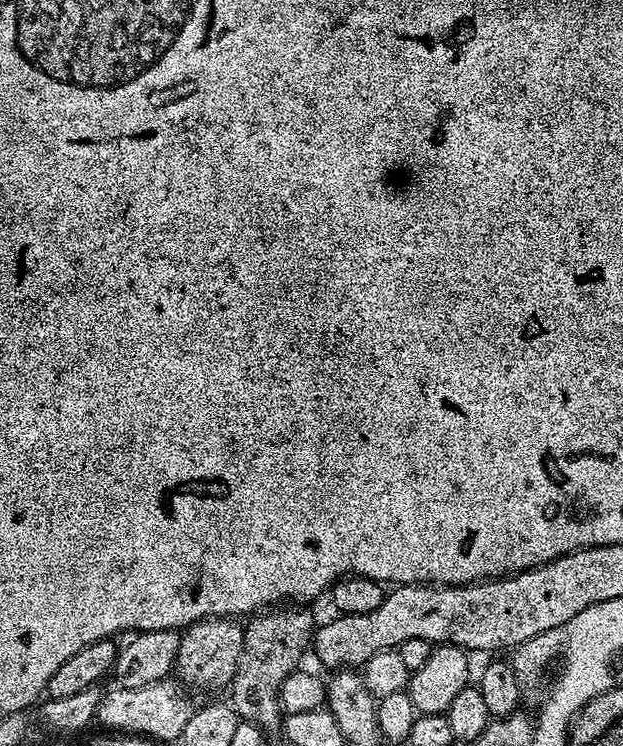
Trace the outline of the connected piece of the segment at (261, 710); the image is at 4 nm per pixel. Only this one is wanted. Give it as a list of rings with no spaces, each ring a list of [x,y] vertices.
[[[272,606],[255,613],[244,624],[242,654],[230,685],[230,703],[240,720],[249,720],[262,730],[279,729],[282,709],[278,693],[282,682],[301,667],[300,655],[311,645],[312,616],[304,606]]]

